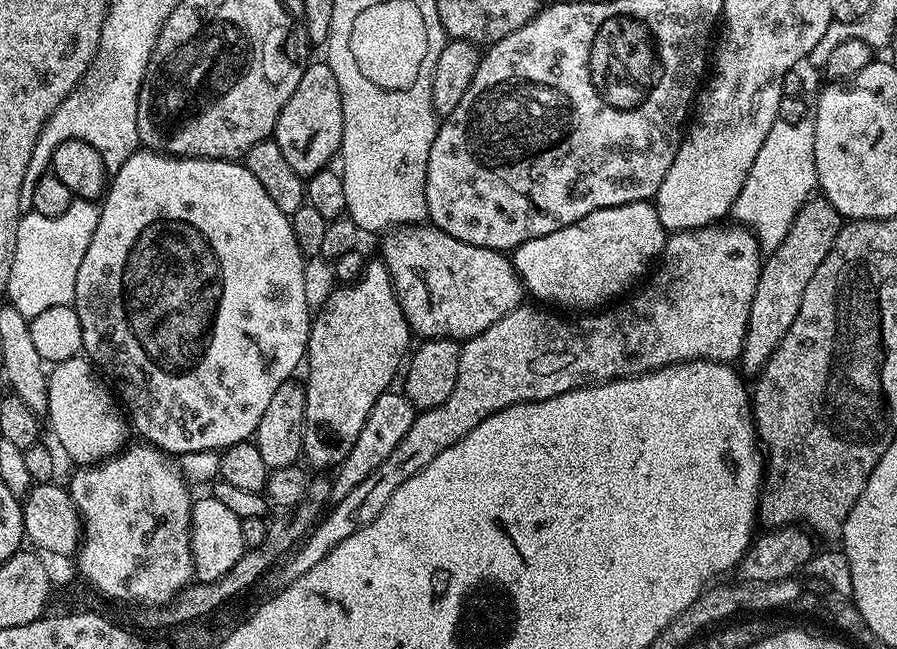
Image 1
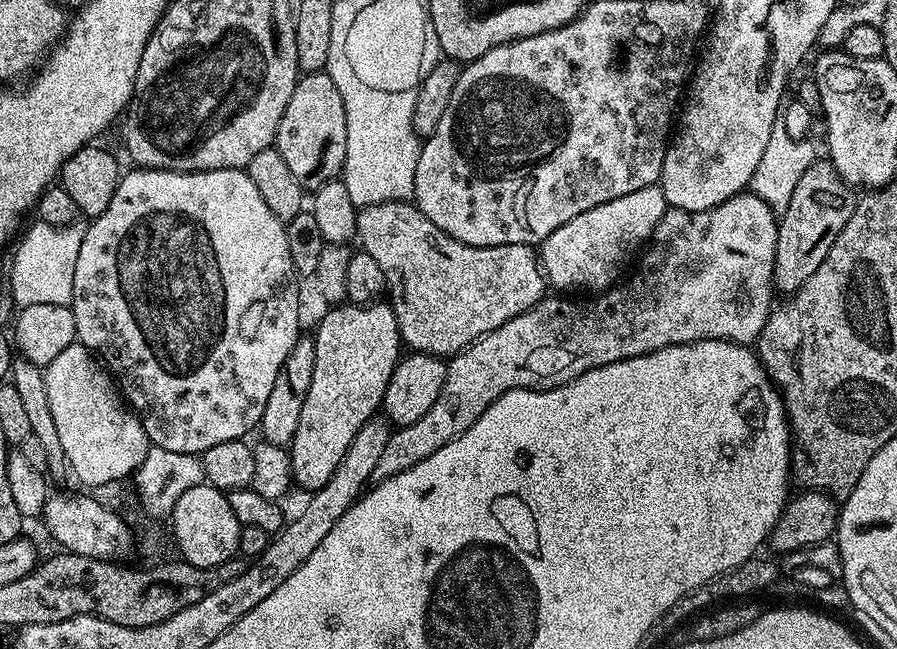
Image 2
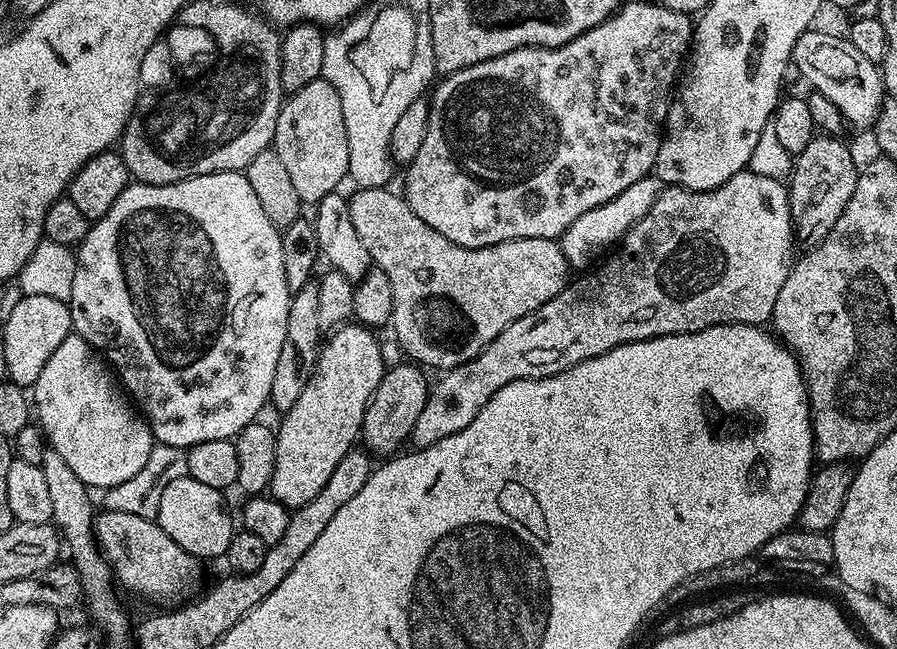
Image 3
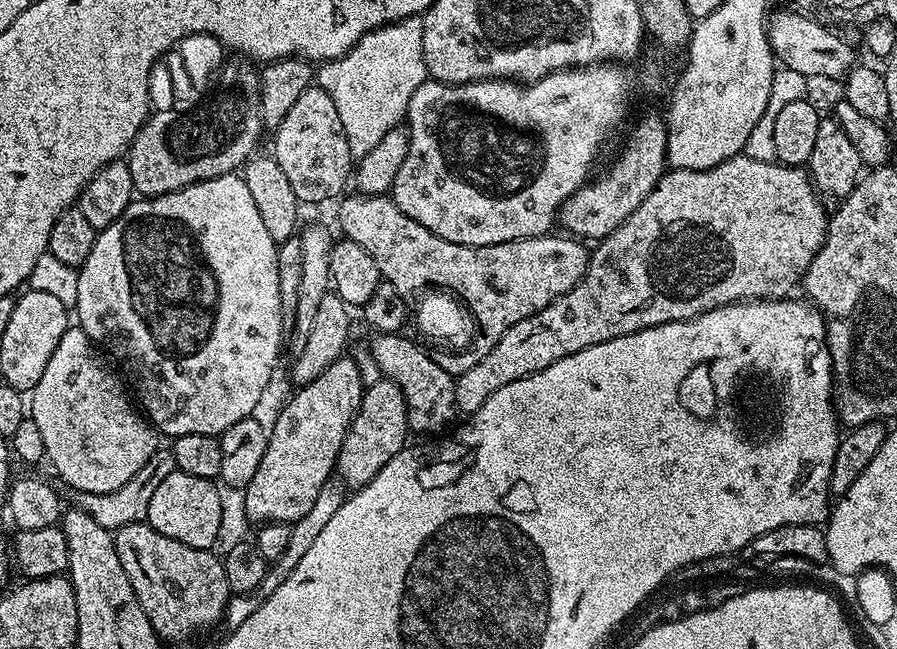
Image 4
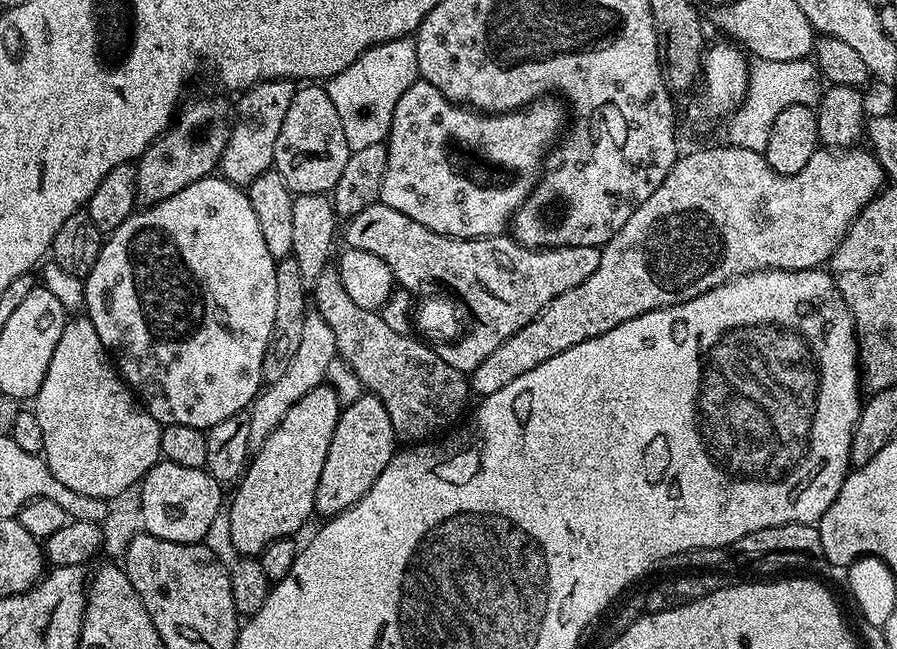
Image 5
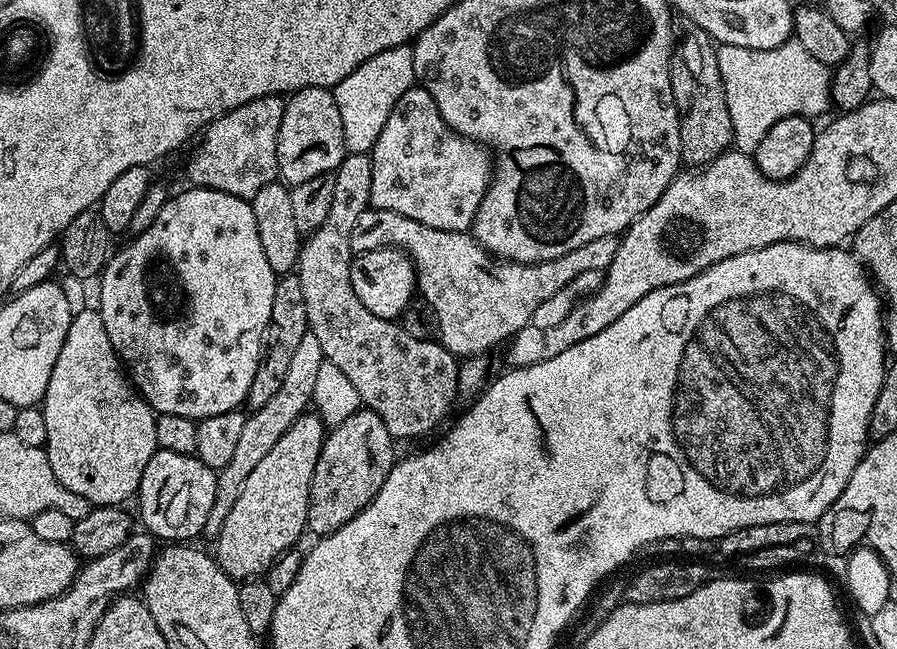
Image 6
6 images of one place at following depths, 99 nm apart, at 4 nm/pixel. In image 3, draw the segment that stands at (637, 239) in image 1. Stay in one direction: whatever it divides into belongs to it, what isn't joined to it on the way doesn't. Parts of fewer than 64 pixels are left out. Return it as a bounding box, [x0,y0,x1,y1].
[558,174,661,269]

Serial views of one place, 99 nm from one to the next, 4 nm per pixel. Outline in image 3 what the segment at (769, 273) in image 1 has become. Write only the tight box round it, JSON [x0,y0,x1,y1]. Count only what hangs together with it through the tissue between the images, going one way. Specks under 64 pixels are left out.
[788,134,858,246]

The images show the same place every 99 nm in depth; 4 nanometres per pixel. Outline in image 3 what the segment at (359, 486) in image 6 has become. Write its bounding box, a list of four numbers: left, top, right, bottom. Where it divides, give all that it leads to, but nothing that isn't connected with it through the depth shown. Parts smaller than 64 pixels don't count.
[363,363,430,458]

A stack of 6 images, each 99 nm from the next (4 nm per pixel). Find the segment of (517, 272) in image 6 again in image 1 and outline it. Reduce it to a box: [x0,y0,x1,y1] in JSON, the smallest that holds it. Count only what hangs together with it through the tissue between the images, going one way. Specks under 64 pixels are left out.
[379,222,526,342]

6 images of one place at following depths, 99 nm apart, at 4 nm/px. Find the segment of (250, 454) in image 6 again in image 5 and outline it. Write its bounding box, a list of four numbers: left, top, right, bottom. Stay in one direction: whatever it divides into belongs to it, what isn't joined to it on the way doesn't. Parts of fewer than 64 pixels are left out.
[247,311,337,449]

